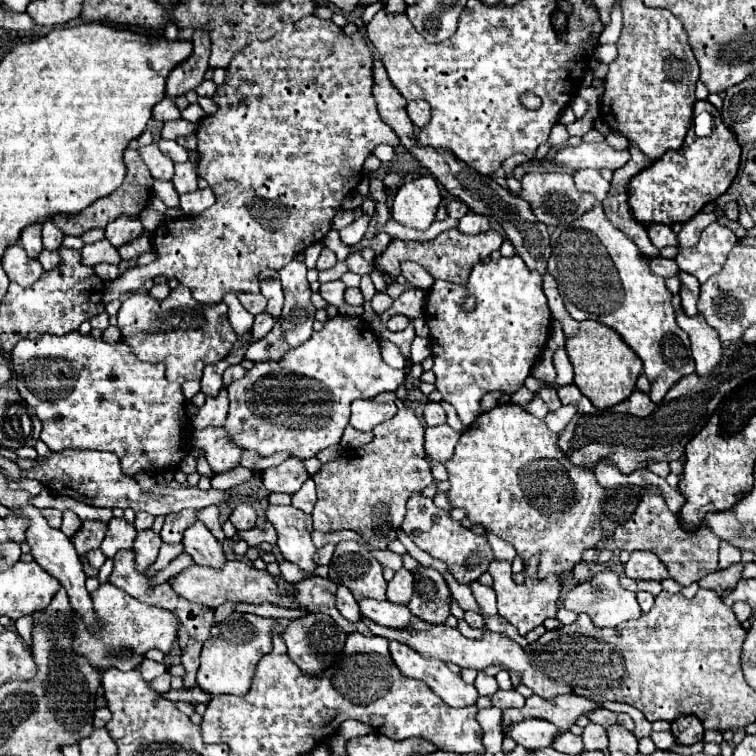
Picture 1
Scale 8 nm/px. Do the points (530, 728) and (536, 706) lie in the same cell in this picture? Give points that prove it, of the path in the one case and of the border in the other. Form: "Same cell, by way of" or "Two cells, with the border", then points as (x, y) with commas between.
Two cells, with the border (505, 733), (509, 730), (510, 726), (515, 726), (517, 723), (525, 721), (525, 719), (545, 720), (564, 730)

